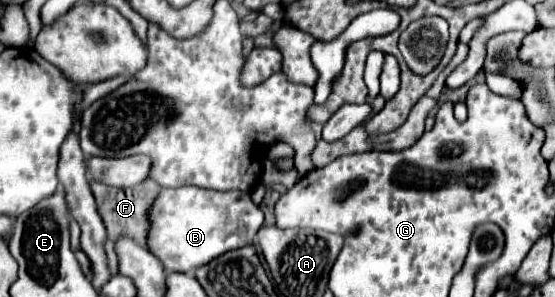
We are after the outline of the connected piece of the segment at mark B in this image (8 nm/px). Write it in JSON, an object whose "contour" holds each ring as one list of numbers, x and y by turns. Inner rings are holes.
{"contour":[[196,186,162,188,150,212,152,226,148,234,148,246,154,252,154,256,164,264,166,272,194,272,194,268,208,264,210,260,214,260,216,256,228,250,252,244,262,222,264,222,264,212,256,204,252,204,248,192,236,192,236,190,216,192,216,190,204,190]]}

